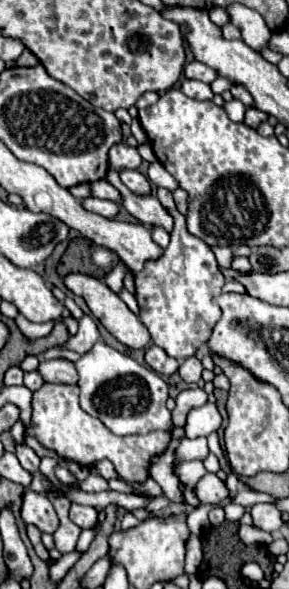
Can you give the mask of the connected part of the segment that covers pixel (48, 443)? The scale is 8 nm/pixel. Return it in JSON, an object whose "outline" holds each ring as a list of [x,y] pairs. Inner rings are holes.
{"outline":[[[44,383],[32,399],[32,423],[28,433],[38,439],[44,449],[56,451],[62,459],[92,467],[102,459],[108,459],[120,479],[126,483],[144,483],[148,479],[150,461],[162,455],[172,439],[168,431],[152,431],[148,435],[114,435],[100,419],[90,417],[78,403],[78,385],[56,385]]]}

